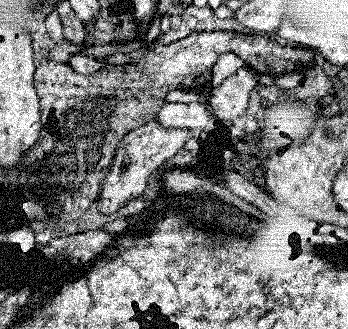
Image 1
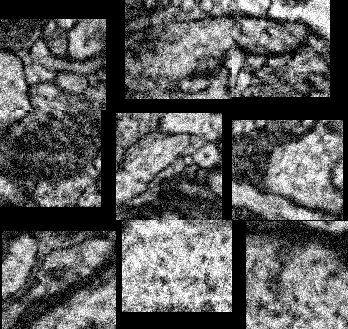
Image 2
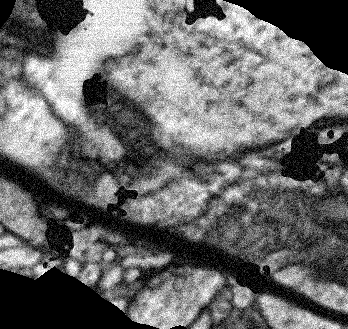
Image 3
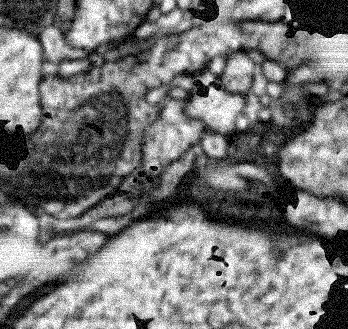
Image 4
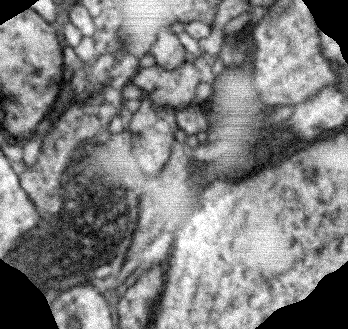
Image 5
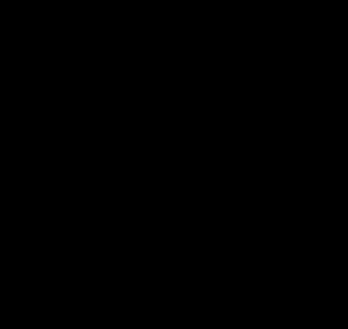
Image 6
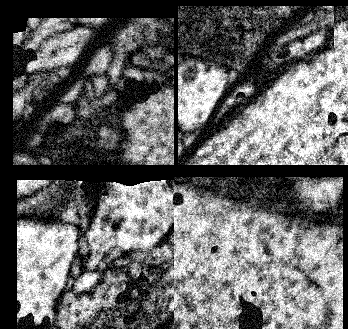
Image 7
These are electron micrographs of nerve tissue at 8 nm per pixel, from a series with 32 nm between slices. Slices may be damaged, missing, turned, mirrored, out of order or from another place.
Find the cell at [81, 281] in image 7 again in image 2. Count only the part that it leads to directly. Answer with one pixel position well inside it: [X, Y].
[75, 84]

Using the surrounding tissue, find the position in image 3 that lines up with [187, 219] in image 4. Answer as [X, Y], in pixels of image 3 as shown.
[162, 134]

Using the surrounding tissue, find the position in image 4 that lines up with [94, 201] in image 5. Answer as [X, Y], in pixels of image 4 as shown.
[88, 146]

